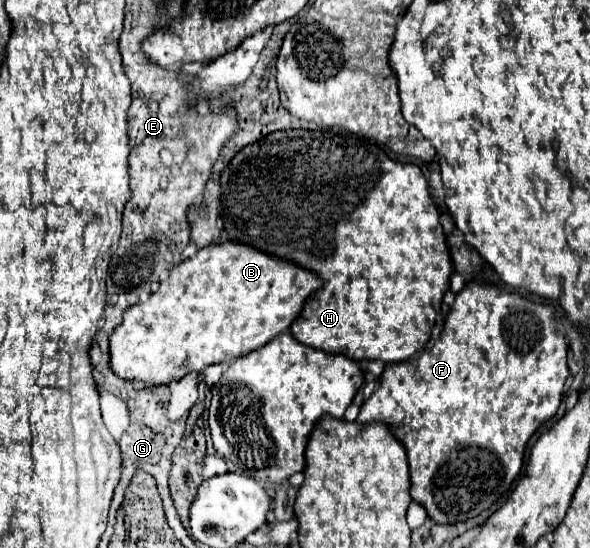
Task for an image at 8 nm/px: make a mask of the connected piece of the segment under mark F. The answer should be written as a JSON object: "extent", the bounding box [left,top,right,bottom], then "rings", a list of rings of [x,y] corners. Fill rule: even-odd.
{"extent":[356,281,570,523],"rings":[[[470,281],[470,283],[466,283],[466,287],[460,293],[456,293],[456,299],[450,307],[450,313],[446,315],[444,329],[442,329],[440,337],[434,341],[434,345],[424,349],[418,357],[408,359],[404,363],[388,363],[384,373],[380,375],[378,389],[362,405],[360,415],[356,419],[358,423],[372,423],[372,421],[388,423],[392,427],[394,435],[404,443],[408,463],[410,463],[410,483],[412,483],[410,495],[414,501],[424,505],[424,509],[428,511],[428,517],[432,521],[436,521],[436,523],[460,523],[460,521],[472,519],[472,517],[480,515],[482,511],[490,509],[490,505],[496,503],[512,487],[514,479],[518,477],[518,473],[522,469],[522,459],[524,459],[524,449],[526,449],[528,439],[536,433],[540,423],[544,423],[556,415],[558,405],[562,403],[564,383],[566,383],[570,371],[566,365],[568,345],[566,345],[564,335],[556,331],[554,313],[556,313],[556,309],[552,305],[540,303],[540,301],[530,299],[530,297],[522,297],[518,293],[498,289],[494,285],[480,285],[476,281]]]}

